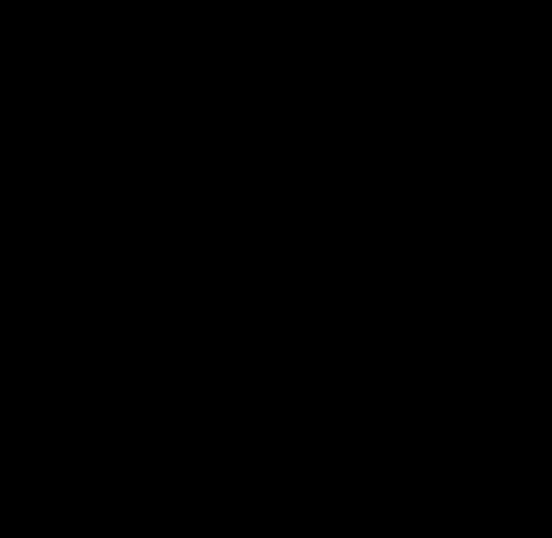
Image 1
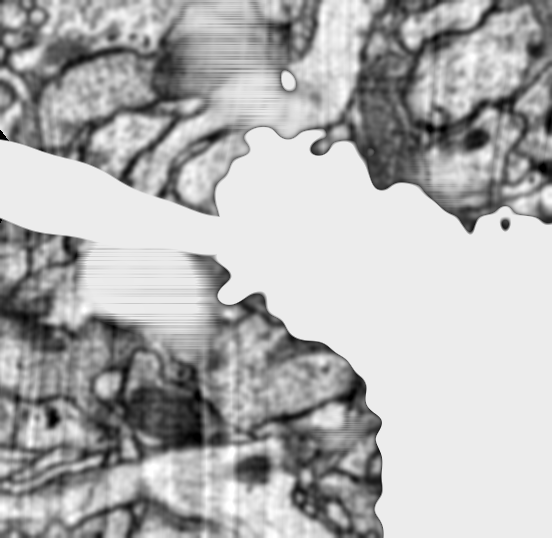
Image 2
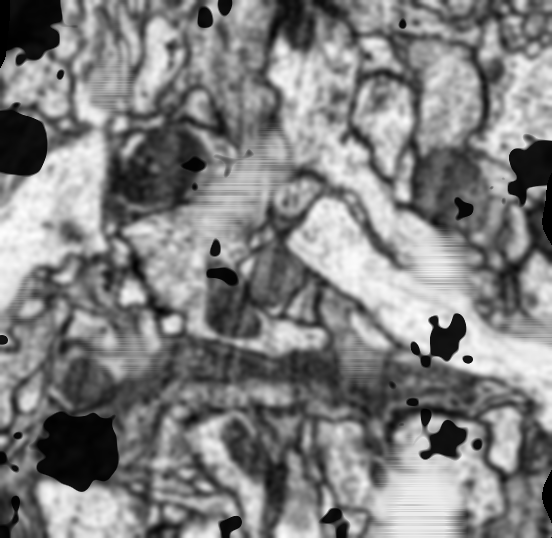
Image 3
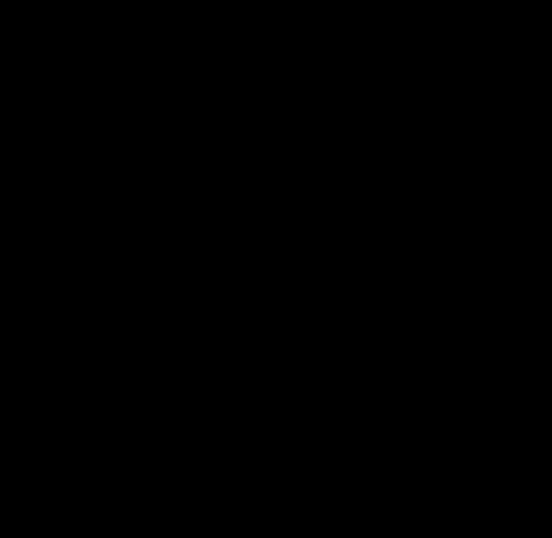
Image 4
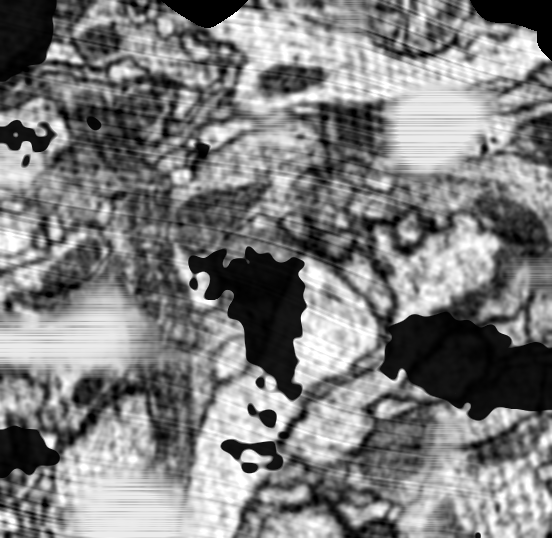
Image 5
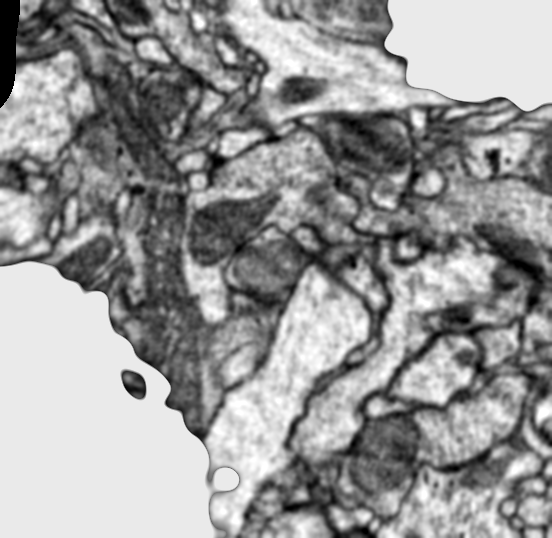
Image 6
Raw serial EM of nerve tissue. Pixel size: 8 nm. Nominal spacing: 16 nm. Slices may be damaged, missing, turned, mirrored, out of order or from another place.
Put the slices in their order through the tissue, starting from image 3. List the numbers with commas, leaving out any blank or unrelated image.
3, 2, 6, 5

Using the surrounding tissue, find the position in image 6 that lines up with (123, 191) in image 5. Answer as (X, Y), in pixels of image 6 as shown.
(142, 185)

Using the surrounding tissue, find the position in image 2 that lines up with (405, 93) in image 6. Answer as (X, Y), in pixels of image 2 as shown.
(144, 472)

